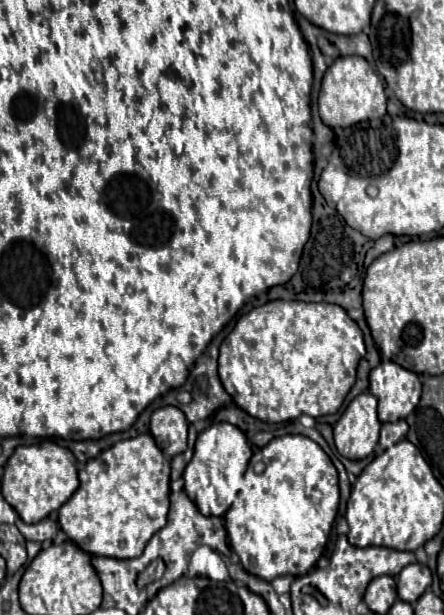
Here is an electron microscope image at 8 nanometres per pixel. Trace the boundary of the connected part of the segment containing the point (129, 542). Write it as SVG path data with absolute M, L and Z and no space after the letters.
M139 434L137 438L131 438L131 440L121 440L117 444L113 444L111 448L103 450L97 458L91 458L85 468L79 472L79 488L75 490L75 494L59 508L59 526L61 530L69 536L69 540L73 540L83 552L87 554L93 554L93 556L111 556L111 558L137 558L143 554L147 542L151 540L151 536L161 530L165 524L167 524L167 512L169 512L169 474L171 474L171 466L169 466L169 460L165 458L165 454L161 454L159 446L153 442L153 436L151 434Z

